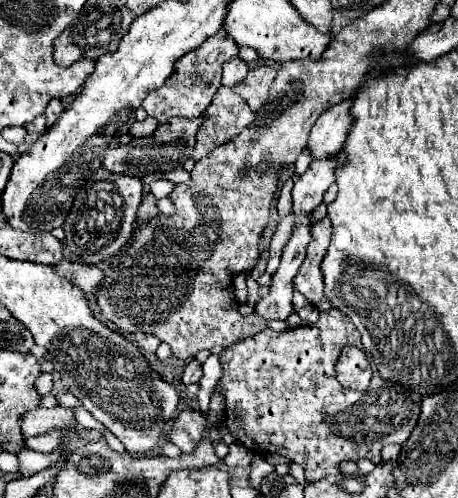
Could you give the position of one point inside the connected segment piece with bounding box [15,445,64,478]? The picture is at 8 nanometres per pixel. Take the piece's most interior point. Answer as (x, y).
(30, 462)

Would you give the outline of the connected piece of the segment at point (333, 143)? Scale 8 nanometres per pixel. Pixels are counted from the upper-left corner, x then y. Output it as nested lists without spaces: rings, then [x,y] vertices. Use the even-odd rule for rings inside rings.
[[[353,96],[331,106],[319,116],[315,126],[311,128],[307,146],[313,158],[329,158],[343,148],[343,142],[347,140],[347,134],[351,132],[355,120],[351,116],[351,100]]]

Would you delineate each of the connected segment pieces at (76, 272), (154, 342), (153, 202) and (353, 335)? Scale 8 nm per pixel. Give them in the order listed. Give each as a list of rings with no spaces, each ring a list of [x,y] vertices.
[[[63,260],[55,266],[61,274],[73,274],[75,276],[75,284],[79,284],[79,288],[83,288],[87,294],[95,296],[105,280],[105,274],[103,270],[99,268],[91,268],[91,266],[83,266],[79,262],[69,262],[69,260]]]
[[[137,332],[135,334],[135,342],[145,352],[155,352],[157,346],[159,346],[159,340],[153,334],[145,334],[145,332]]]
[[[149,190],[145,196],[143,196],[143,202],[141,202],[141,208],[137,212],[137,222],[145,224],[147,220],[155,218],[159,214],[159,208],[157,208],[157,198],[153,196],[153,192]]]
[[[327,310],[327,312],[321,312],[319,320],[313,324],[313,326],[297,326],[293,330],[283,330],[283,332],[273,332],[269,328],[265,328],[263,332],[227,348],[221,356],[219,356],[219,362],[221,362],[221,368],[223,368],[223,376],[219,378],[219,382],[215,384],[213,392],[215,394],[223,394],[225,398],[225,410],[223,410],[223,420],[221,420],[221,426],[237,440],[241,442],[247,450],[255,450],[257,446],[257,454],[281,454],[281,456],[287,456],[289,460],[297,462],[303,466],[305,470],[305,478],[307,482],[315,482],[323,476],[329,476],[329,474],[337,474],[339,472],[339,466],[341,462],[345,460],[361,460],[361,458],[367,458],[371,460],[373,464],[379,464],[381,462],[381,448],[387,446],[387,444],[405,444],[407,442],[407,436],[411,434],[411,430],[415,428],[417,424],[417,418],[419,418],[419,406],[421,406],[421,396],[415,394],[415,392],[407,392],[407,388],[401,388],[401,384],[395,384],[395,382],[387,382],[383,378],[379,378],[377,374],[373,374],[371,378],[371,384],[367,388],[367,392],[355,392],[355,390],[347,390],[339,384],[337,380],[337,374],[335,374],[335,364],[343,352],[343,348],[347,346],[357,346],[361,348],[361,336],[355,328],[355,324],[351,322],[351,318],[347,314],[343,314],[341,310]]]

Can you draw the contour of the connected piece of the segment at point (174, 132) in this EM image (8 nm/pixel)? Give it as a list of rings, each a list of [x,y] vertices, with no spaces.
[[[205,116],[197,118],[177,118],[165,124],[159,124],[157,130],[149,136],[143,138],[133,138],[129,144],[119,144],[117,148],[111,148],[107,156],[103,158],[103,166],[109,168],[111,172],[131,172],[135,176],[153,176],[153,174],[165,174],[171,172],[177,166],[183,166],[185,160],[191,158],[193,148],[195,148],[195,136],[197,130],[203,126]]]

